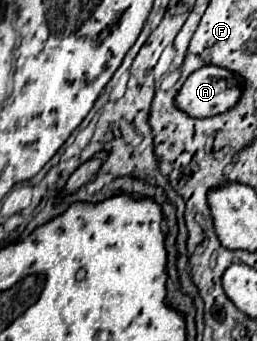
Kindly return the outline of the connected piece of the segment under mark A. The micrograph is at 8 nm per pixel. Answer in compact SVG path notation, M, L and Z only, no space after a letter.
M219 66L195 70L175 96L175 106L191 118L207 118L233 108L241 98L241 84Z

